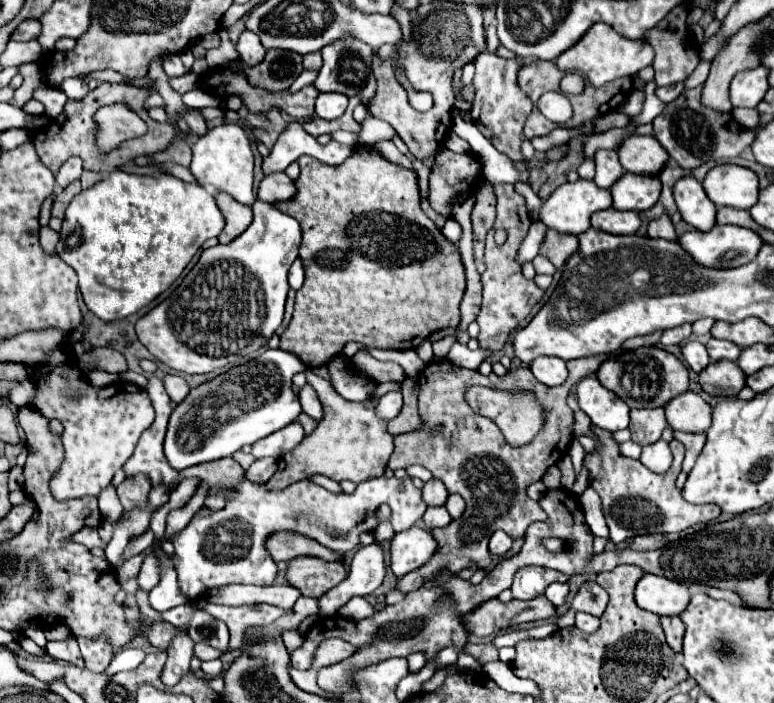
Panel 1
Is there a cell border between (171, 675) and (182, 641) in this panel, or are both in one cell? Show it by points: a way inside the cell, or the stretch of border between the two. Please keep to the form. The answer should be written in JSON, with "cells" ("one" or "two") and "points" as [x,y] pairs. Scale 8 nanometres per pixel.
{"cells":"one","points":[[168,673]]}

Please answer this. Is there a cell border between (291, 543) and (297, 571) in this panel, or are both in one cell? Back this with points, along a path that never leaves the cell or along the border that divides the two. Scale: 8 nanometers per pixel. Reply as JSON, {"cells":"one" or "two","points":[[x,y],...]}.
{"cells":"two","points":[[288,562],[299,557],[314,557],[322,559],[323,561],[344,563]]}

